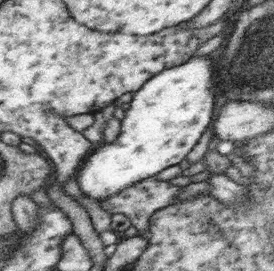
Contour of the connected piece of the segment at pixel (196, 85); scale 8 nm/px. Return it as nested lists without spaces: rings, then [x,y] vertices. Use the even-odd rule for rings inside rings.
[[[208,55],[192,57],[183,65],[152,77],[142,89],[132,94],[129,109],[121,120],[122,132],[116,142],[97,144],[88,162],[81,167],[77,181],[82,193],[96,199],[101,206],[108,197],[180,164],[212,124],[217,88],[218,84],[214,84],[214,60]]]

